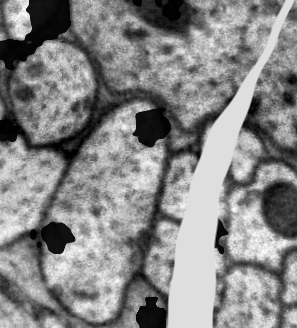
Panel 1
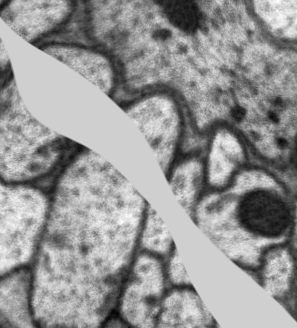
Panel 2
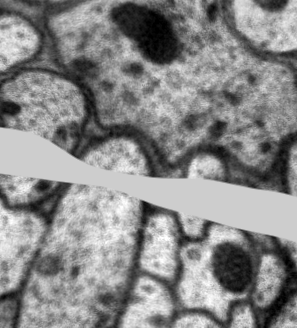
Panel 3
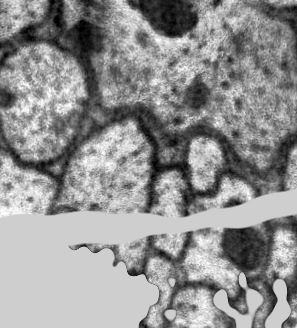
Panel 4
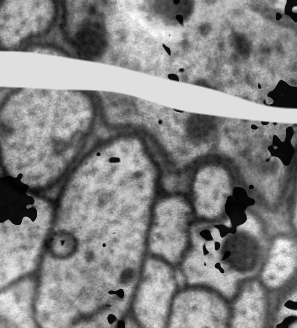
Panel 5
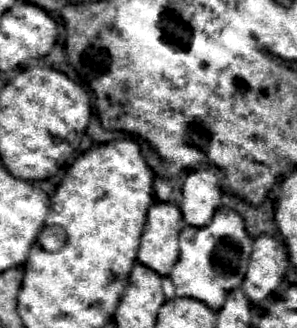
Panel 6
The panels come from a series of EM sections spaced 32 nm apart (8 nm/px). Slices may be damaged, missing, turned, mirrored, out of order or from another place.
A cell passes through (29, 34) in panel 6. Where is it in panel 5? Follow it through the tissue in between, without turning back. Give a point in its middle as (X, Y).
(27, 9)

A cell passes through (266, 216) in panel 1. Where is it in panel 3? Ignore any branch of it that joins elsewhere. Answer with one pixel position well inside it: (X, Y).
(216, 272)

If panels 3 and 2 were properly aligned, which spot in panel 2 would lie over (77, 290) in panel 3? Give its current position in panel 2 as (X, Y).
(86, 270)

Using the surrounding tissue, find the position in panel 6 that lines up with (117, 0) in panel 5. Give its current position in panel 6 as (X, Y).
(124, 27)

